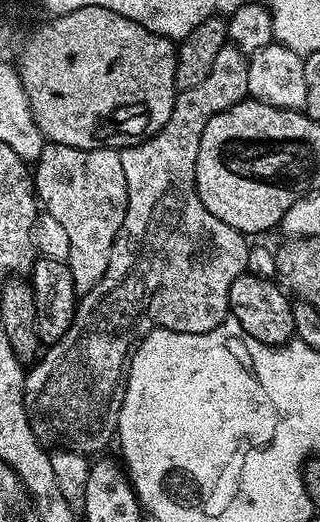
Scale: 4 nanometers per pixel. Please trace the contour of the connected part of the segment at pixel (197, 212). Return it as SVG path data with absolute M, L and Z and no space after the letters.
M232 44L223 45L219 48L214 63L211 64L211 70L208 72L207 78L200 81L194 87L180 91L177 97L174 98L173 111L165 127L158 134L153 134L149 138L135 142L132 146L126 146L120 151L123 176L127 180L127 208L123 216L123 224L113 241L111 256L107 260L107 268L103 272L101 279L90 290L86 290L80 295L77 310L73 314L73 319L67 328L67 332L63 332L61 339L58 342L52 343L46 349L49 351L46 354L44 351L28 367L25 376L25 388L23 391L25 410L29 413L29 420L35 420L33 428L39 428L37 437L41 439L42 443L50 444L49 442L57 442L53 444L60 444L62 447L75 450L84 456L93 456L101 452L96 452L96 450L103 449L109 441L112 443L115 438L117 411L119 409L118 395L123 390L122 382L127 374L126 363L128 363L133 351L136 350L137 343L154 328L174 330L175 332L183 332L184 334L202 334L225 321L229 314L231 284L240 274L246 273L249 264L250 243L247 241L246 235L240 234L235 228L231 228L231 224L223 224L223 220L217 219L216 216L211 216L211 212L207 212L207 208L203 208L203 200L199 200L199 192L195 184L195 160L199 156L199 140L203 136L203 128L207 128L207 120L211 120L211 116L215 116L219 112L231 108L235 103L244 102L249 98L249 89L247 88L248 67L248 57L238 46Z

